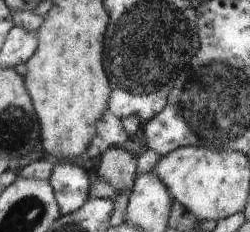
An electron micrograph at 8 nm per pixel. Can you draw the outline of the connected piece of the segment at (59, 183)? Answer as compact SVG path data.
M53 161L49 179L61 215L78 211L90 199L90 180L82 167L69 162Z

